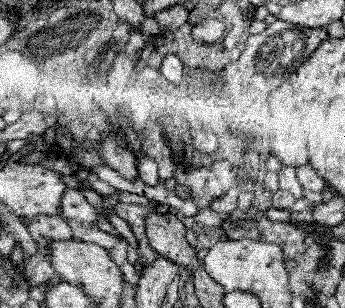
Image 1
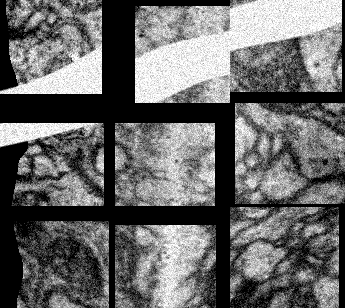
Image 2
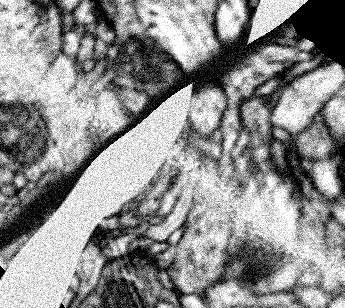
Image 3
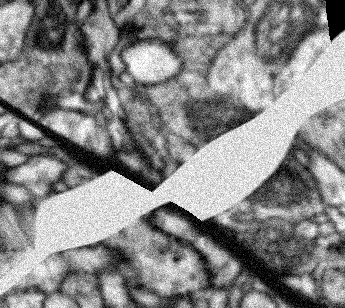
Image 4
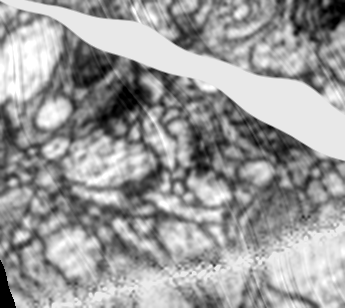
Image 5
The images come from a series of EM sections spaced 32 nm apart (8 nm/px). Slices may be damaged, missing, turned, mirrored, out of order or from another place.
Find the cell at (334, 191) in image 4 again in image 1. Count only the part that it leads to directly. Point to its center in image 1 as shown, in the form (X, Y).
(291, 142)

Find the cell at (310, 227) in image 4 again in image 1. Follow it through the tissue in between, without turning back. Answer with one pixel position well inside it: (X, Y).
(282, 201)

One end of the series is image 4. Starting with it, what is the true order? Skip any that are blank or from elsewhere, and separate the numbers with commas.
4, 2, 5, 3, 1

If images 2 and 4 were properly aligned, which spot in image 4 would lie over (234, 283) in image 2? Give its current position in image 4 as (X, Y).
(11, 160)

